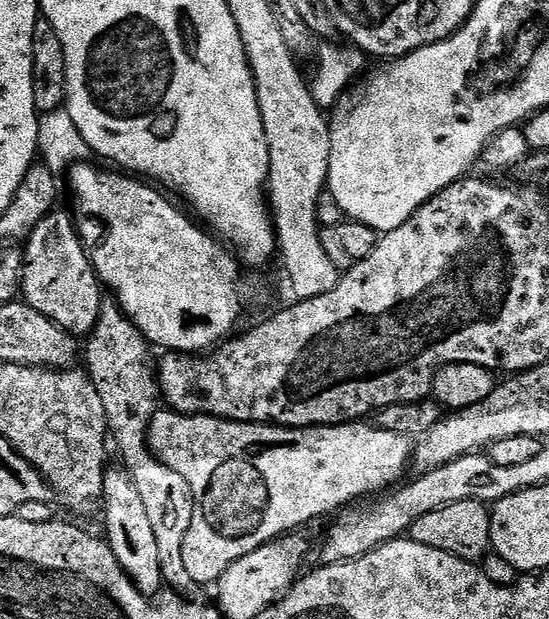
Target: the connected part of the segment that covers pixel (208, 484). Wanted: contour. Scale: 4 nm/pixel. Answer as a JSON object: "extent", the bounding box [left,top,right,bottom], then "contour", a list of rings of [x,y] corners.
{"extent":[149,410,412,585],"contour":[[[158,410],[150,424],[149,441],[153,451],[159,456],[161,461],[168,462],[172,467],[185,473],[200,489],[200,514],[194,520],[194,525],[186,534],[185,556],[188,570],[191,571],[192,578],[199,584],[213,585],[244,554],[252,554],[260,546],[267,544],[269,540],[276,540],[279,536],[293,533],[301,524],[306,524],[309,520],[314,520],[317,516],[326,516],[337,513],[345,506],[351,505],[368,492],[377,493],[379,490],[395,485],[401,481],[402,475],[406,472],[410,460],[412,464],[412,442],[411,437],[405,432],[396,428],[379,426],[377,423],[366,424],[370,422],[343,422],[341,424],[315,424],[313,426],[291,426],[286,422],[251,422],[249,420],[233,420],[211,414],[187,414],[179,410]]]}

